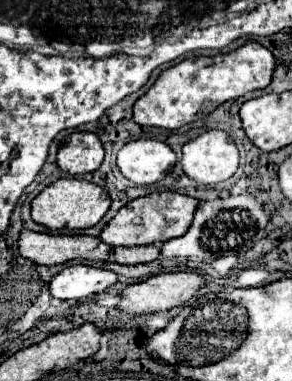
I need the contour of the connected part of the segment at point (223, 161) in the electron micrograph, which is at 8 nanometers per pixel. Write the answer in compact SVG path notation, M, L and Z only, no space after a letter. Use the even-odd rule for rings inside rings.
M206 130L182 146L184 174L206 186L228 180L238 168L238 148L224 130Z

